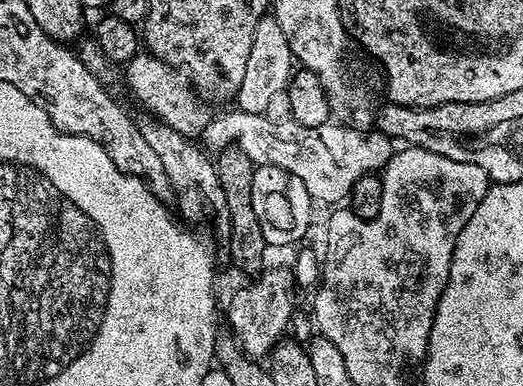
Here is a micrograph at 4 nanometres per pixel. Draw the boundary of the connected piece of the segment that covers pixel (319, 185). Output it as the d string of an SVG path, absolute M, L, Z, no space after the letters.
M238 110L225 112L214 120L212 117L203 129L204 140L204 147L210 153L217 154L229 145L236 145L255 166L270 164L290 171L303 180L313 202L322 200L333 205L346 199L347 190L359 178L384 169L391 155L390 137L376 130L361 131L336 122L323 126L299 126L299 122L291 118L276 120Z

